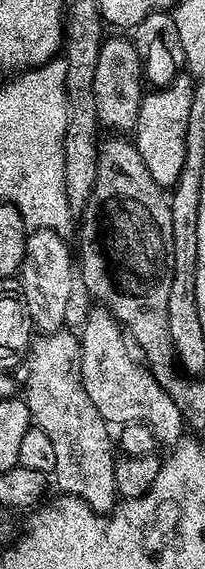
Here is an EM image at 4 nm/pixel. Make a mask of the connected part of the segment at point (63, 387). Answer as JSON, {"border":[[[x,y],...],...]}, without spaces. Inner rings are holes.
{"border":[[[47,331],[32,340],[25,358],[27,378],[23,385],[27,388],[25,400],[31,420],[34,425],[41,427],[45,435],[49,435],[53,443],[53,455],[57,459],[57,467],[53,474],[53,481],[60,485],[62,492],[68,497],[80,497],[88,509],[103,515],[115,508],[117,494],[115,492],[115,462],[117,449],[113,444],[113,437],[107,434],[109,422],[93,407],[89,394],[85,391],[85,383],[81,375],[81,341],[78,336],[64,331]]]}

